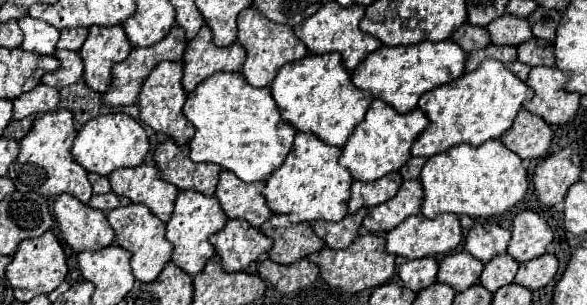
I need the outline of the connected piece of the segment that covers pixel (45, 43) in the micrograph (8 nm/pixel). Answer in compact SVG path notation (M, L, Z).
M32 16L20 18L18 24L24 32L24 42L22 42L24 50L36 52L36 54L54 54L54 52L40 52L40 50L56 50L60 30L56 30L54 26L48 26L48 22L34 20Z

